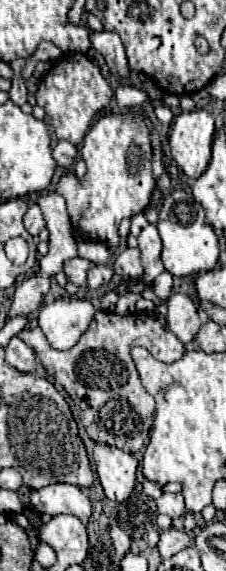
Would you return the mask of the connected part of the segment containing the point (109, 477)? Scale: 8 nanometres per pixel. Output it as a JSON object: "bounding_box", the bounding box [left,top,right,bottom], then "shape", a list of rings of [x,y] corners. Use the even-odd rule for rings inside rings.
{"bounding_box":[95,444,137,502],"shape":[[[95,444],[95,464],[107,498],[113,502],[127,502],[137,484],[137,458],[115,446]]]}

